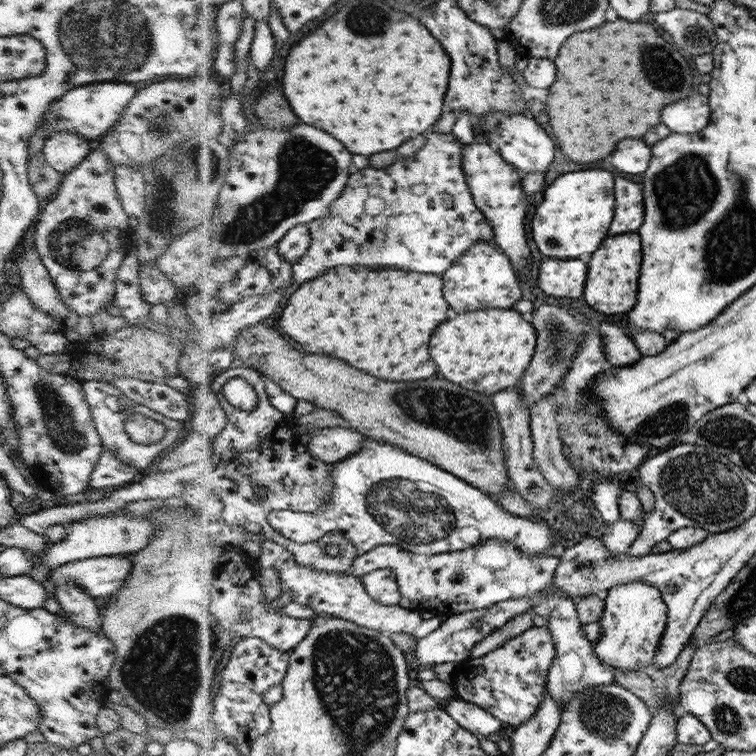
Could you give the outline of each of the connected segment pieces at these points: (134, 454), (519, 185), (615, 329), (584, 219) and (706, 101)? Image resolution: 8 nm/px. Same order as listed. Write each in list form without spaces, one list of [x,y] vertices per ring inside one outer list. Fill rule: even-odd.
[[[104,380],[83,381],[81,385],[83,386],[85,399],[89,404],[96,430],[103,442],[103,448],[115,452],[116,456],[118,456],[122,462],[127,462],[135,466],[140,474],[143,474],[144,469],[151,464],[156,456],[162,455],[168,451],[170,447],[174,446],[176,442],[179,442],[187,430],[187,423],[183,421],[172,420],[159,412],[154,412],[154,410],[147,406],[132,404],[131,400],[127,396],[124,396],[118,388],[104,382]],[[134,412],[144,414],[164,424],[165,435],[162,437],[162,440],[147,445],[138,444],[136,441],[133,441],[125,431],[125,422]]]
[[[474,142],[465,144],[463,148],[462,160],[463,172],[467,175],[468,185],[471,186],[471,193],[474,197],[475,204],[484,212],[487,219],[494,228],[497,248],[509,256],[511,264],[518,272],[524,272],[522,266],[526,266],[528,256],[530,256],[530,248],[528,247],[528,240],[526,240],[526,230],[524,230],[524,218],[526,218],[526,208],[530,206],[527,201],[527,196],[523,190],[523,175],[515,170],[503,159],[502,154],[492,147],[488,142]]]
[[[598,323],[598,326],[603,336],[603,352],[606,352],[607,361],[612,367],[630,366],[643,356],[620,325]]]
[[[582,170],[582,172],[568,172],[568,174],[562,174],[558,176],[550,186],[548,190],[544,192],[544,202],[536,208],[538,204],[535,204],[535,211],[532,214],[531,222],[531,234],[540,248],[540,254],[544,254],[543,257],[552,257],[552,258],[582,258],[586,254],[592,254],[600,248],[602,240],[608,236],[608,228],[610,228],[610,222],[612,222],[612,216],[614,216],[614,176],[612,172],[608,170]]]
[[[700,92],[664,108],[664,124],[674,133],[689,135],[702,131],[710,121],[710,96]]]

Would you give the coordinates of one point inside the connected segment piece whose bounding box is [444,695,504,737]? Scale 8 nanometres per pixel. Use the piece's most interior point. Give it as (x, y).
(472, 717)

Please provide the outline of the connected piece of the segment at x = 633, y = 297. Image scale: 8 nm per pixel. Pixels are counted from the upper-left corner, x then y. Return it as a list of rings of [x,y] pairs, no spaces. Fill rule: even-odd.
[[[636,232],[604,240],[604,248],[600,248],[600,252],[596,252],[588,264],[592,264],[592,272],[588,272],[588,292],[584,292],[583,296],[586,302],[602,314],[630,312],[636,306],[639,294],[638,276],[643,264],[641,236]]]

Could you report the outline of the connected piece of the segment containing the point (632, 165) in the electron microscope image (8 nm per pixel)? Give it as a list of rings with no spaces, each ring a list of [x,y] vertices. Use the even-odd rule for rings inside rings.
[[[622,140],[620,148],[612,152],[612,166],[626,174],[642,174],[648,168],[648,162],[650,162],[650,146],[644,144],[642,140]]]

